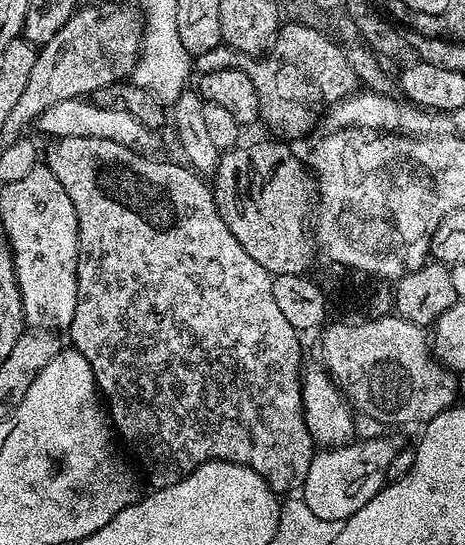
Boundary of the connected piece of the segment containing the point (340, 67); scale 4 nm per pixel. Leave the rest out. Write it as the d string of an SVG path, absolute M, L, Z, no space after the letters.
M298 21L289 22L281 25L273 43L260 57L221 44L195 57L194 66L200 74L226 69L244 70L260 98L259 115L263 123L293 140L308 133L317 120L319 123L326 109L353 95L359 89L360 81L345 49L329 33Z

